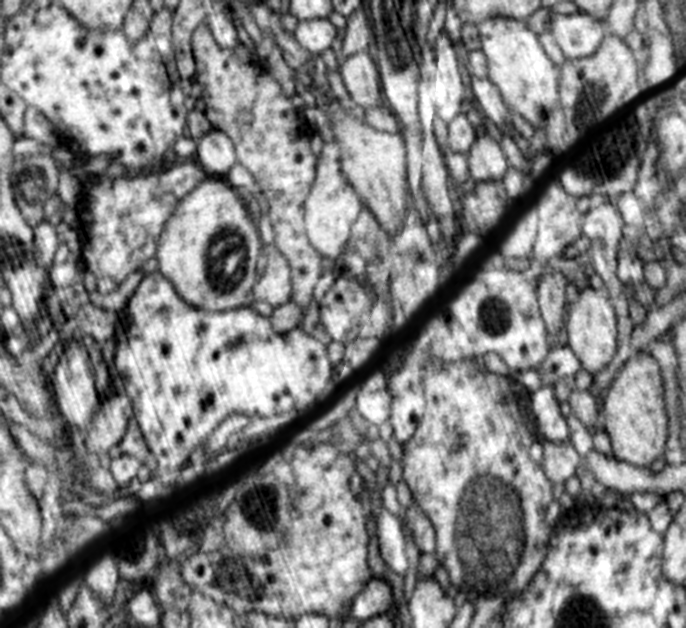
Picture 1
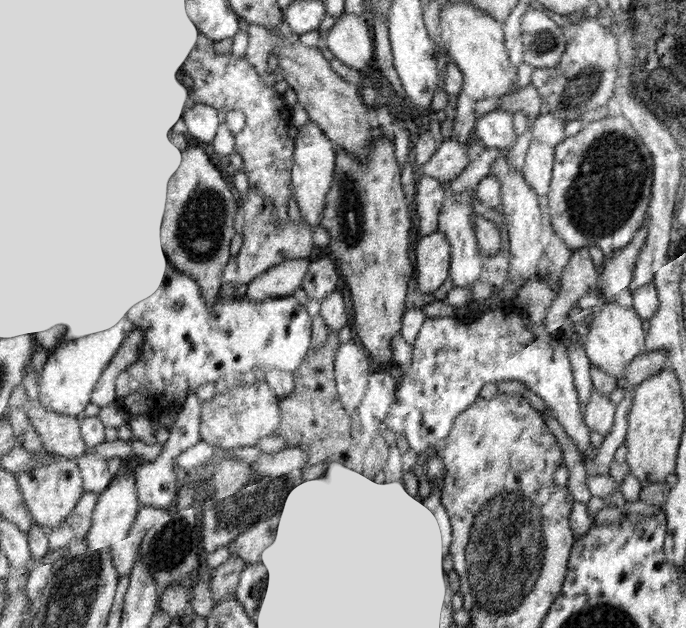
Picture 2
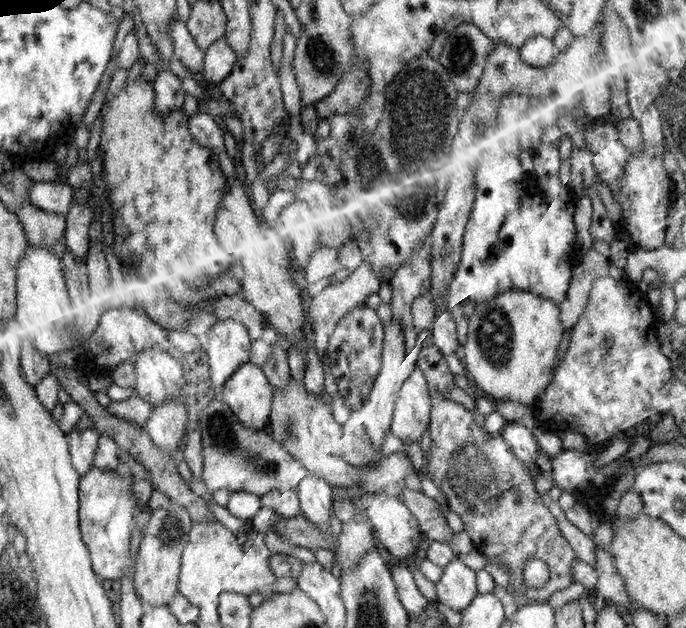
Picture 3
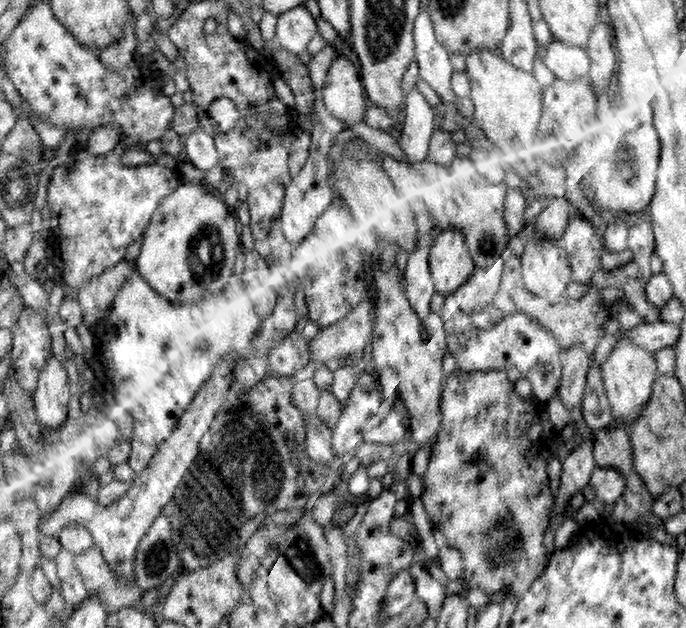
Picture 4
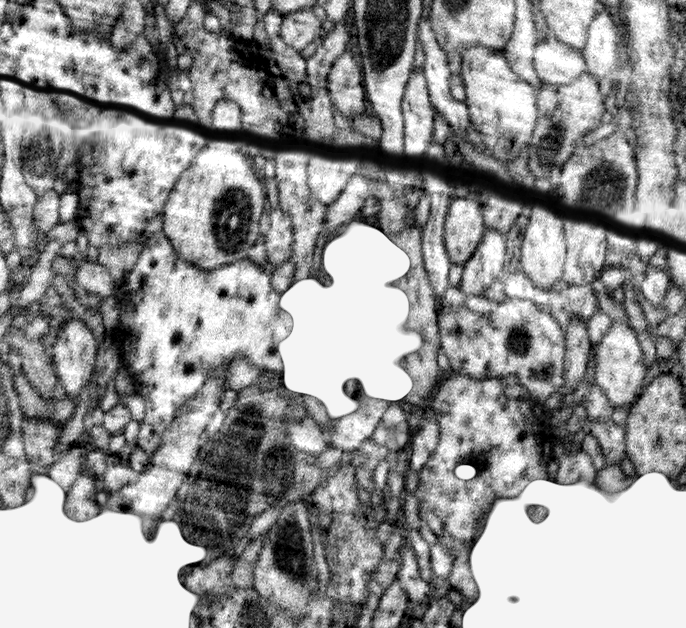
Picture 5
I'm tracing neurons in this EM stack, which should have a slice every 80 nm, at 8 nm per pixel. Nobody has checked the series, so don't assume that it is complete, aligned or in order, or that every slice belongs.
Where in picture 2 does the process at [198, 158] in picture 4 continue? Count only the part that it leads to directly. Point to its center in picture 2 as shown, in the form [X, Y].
[203, 124]

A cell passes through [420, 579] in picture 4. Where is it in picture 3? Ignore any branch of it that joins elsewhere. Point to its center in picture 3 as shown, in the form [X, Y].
[186, 51]

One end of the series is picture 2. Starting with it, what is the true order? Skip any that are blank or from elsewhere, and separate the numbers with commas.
2, 1, 5, 4, 3

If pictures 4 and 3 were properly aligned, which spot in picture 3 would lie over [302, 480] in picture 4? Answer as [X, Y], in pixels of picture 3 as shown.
[333, 162]

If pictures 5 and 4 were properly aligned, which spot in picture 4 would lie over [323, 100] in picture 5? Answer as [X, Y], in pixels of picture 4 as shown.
[322, 93]

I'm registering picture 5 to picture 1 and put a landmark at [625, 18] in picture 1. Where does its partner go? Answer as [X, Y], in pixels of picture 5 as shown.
[600, 44]

